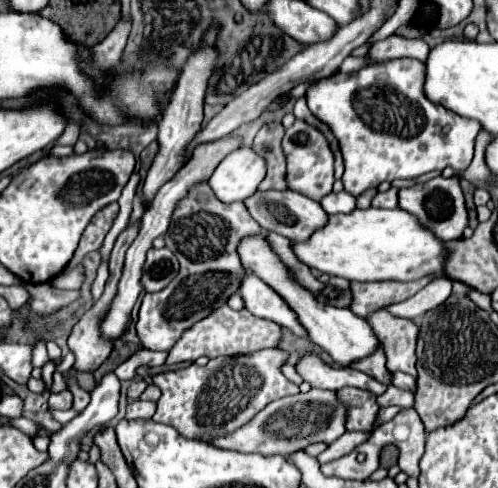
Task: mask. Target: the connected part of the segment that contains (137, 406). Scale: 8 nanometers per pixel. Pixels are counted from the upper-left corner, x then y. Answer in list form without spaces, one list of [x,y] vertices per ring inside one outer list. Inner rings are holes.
[[[134,400],[126,408],[126,418],[136,420],[136,418],[152,418],[156,410],[154,402],[144,402],[144,400]]]

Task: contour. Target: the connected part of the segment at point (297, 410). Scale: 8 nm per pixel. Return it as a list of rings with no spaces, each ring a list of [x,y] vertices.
[[[310,390],[306,394],[288,396],[270,402],[258,416],[254,416],[248,424],[240,426],[232,434],[210,440],[212,446],[236,452],[258,452],[264,456],[282,454],[288,456],[294,450],[302,450],[314,442],[332,444],[336,438],[344,434],[344,406],[336,400],[336,394],[330,390]]]

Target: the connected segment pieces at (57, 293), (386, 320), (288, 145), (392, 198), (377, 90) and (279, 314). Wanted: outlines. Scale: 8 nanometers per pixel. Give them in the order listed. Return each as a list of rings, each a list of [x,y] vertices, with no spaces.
[[[50,282],[22,284],[22,286],[30,294],[30,300],[28,300],[30,308],[34,308],[34,312],[38,314],[50,314],[78,298],[78,290],[58,290]]]
[[[384,309],[377,310],[368,318],[374,334],[384,346],[384,354],[388,358],[390,372],[406,372],[416,376],[416,336],[418,326],[410,318],[392,316]]]
[[[296,120],[290,128],[286,128],[284,140],[282,140],[282,148],[286,154],[286,162],[288,162],[288,186],[300,194],[306,194],[312,200],[320,200],[322,196],[332,192],[332,184],[334,184],[334,156],[332,150],[324,138],[324,134],[314,128],[308,126],[302,120]]]
[[[390,188],[386,192],[378,192],[372,200],[374,208],[396,208],[398,206],[398,188]]]
[[[400,58],[380,64],[370,64],[356,74],[332,74],[328,78],[316,80],[308,92],[308,106],[314,110],[322,122],[330,126],[334,136],[340,142],[340,150],[344,156],[344,190],[358,196],[368,188],[376,188],[380,182],[394,178],[416,178],[420,174],[432,170],[444,170],[452,166],[456,172],[464,170],[474,154],[474,138],[482,128],[480,122],[458,116],[446,110],[440,104],[434,104],[424,94],[426,82],[426,64],[414,58]]]
[[[250,274],[242,280],[240,292],[244,298],[246,310],[250,310],[254,316],[272,320],[272,322],[280,324],[282,328],[288,328],[294,336],[310,340],[310,336],[306,334],[306,328],[298,320],[296,312],[286,304],[286,300],[274,288],[270,288],[266,282],[256,278],[256,274]]]

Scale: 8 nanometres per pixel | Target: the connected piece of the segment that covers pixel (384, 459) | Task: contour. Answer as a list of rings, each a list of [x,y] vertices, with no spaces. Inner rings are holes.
[[[384,446],[382,452],[380,452],[380,466],[384,466],[384,468],[394,466],[398,462],[398,454],[400,452],[398,452],[396,446]]]

